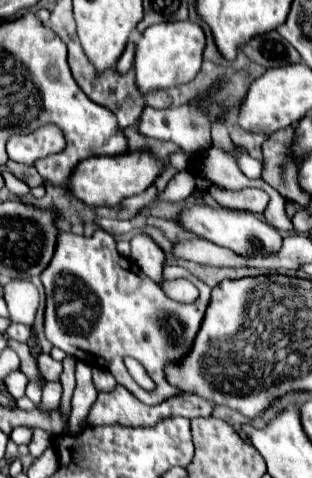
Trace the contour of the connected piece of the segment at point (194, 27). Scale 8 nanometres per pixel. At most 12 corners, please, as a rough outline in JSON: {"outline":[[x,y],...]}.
{"outline":[[164,22],[136,44],[142,92],[190,82],[206,48],[202,26]]}

